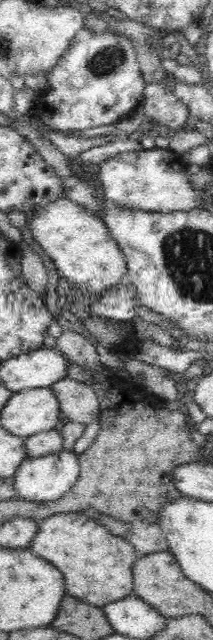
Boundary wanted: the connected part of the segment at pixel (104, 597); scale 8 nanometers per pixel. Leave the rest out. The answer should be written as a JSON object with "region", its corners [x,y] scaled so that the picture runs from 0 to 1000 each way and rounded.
{"region":[[[399,800],[300,802],[192,819],[146,858],[310,897],[319,925],[394,941],[493,948],[629,927],[629,883],[671,870],[601,839],[535,836]]]}

